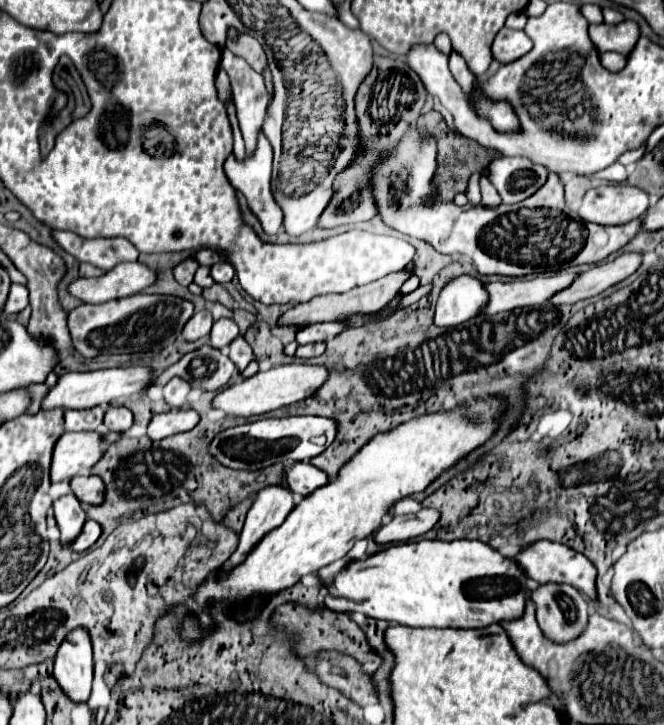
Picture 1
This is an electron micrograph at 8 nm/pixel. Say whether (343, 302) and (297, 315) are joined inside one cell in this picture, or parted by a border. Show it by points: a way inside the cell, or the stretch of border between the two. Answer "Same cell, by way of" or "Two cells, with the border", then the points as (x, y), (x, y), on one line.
Same cell, by way of (320, 306)

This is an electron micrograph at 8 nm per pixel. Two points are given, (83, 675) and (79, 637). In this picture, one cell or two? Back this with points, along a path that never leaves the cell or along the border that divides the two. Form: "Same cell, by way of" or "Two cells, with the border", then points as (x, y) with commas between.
Same cell, by way of (86, 674)

